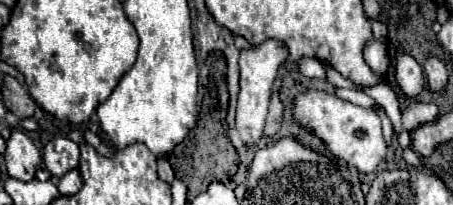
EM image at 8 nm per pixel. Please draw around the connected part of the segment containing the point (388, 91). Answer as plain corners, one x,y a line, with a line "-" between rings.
379,84
379,86
371,86
371,88
363,90
363,92
365,92
365,94
369,94
369,96
373,96
373,98
383,106
383,110
385,110
385,112
387,112
387,116
389,116
389,120
393,122
395,136
399,136
399,134
401,134
401,130
403,130
403,126
401,126
399,98
397,98
395,90
393,90
391,86
387,86
387,84

